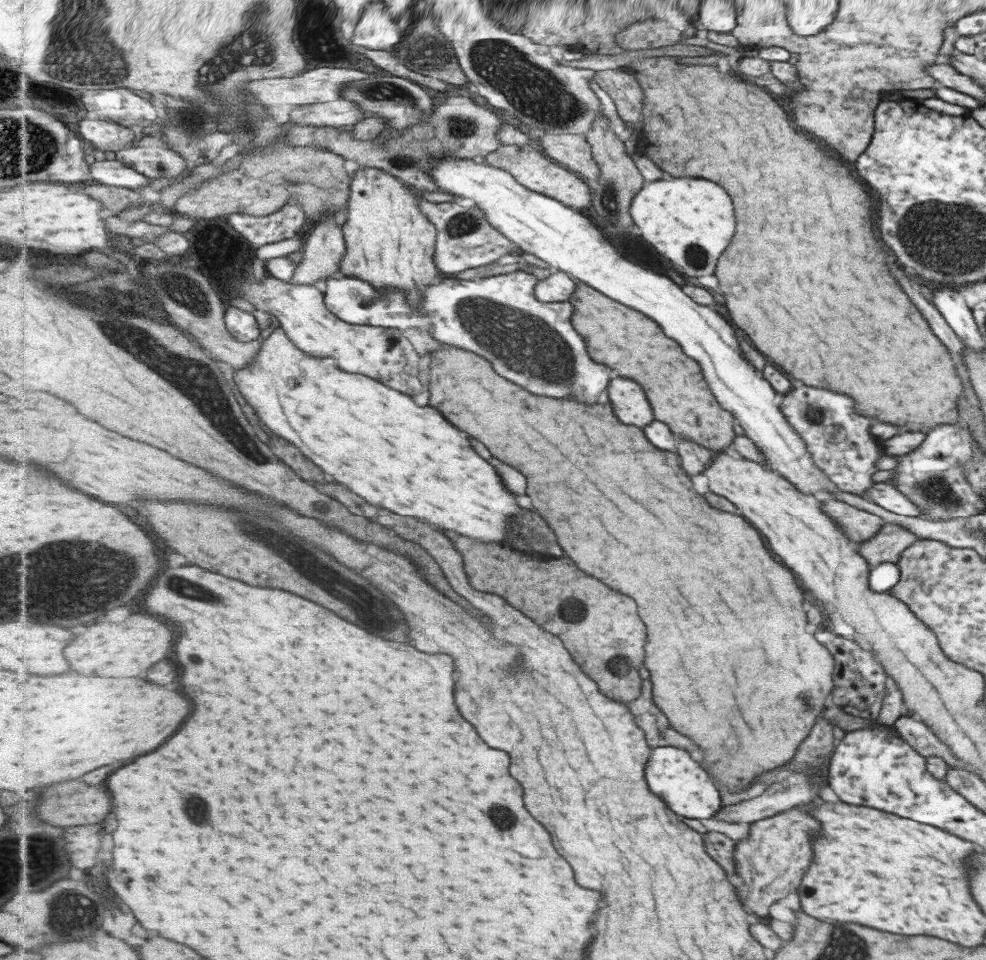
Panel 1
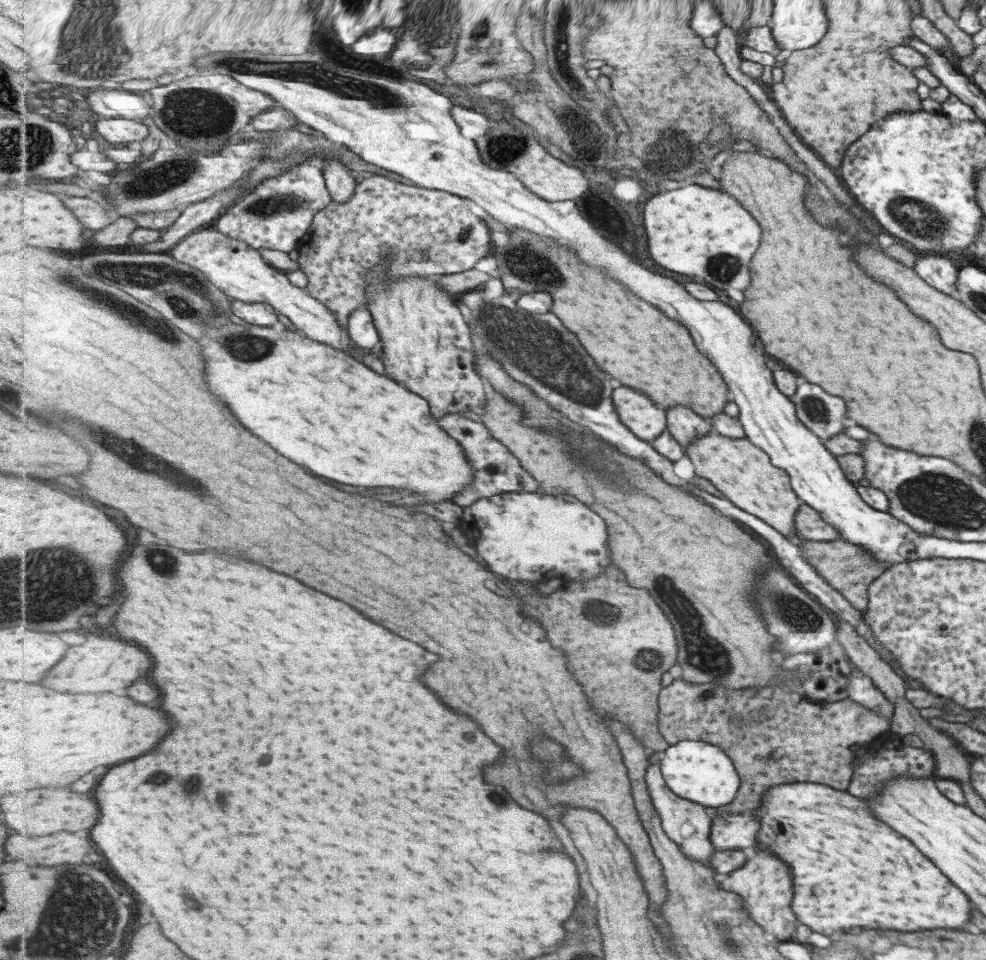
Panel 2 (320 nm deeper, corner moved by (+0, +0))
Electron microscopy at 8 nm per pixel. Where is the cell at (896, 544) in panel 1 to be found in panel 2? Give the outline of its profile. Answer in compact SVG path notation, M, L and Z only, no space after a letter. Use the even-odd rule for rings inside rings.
M841 538L829 542L804 541L799 547L803 555L812 558L812 566L819 575L824 576L824 581L839 592L855 610L861 612L864 612L868 605L868 596L865 594L868 586L889 566L873 558L864 548Z

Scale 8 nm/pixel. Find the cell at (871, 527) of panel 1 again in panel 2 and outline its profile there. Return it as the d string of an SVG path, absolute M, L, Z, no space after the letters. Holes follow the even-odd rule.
M803 503L799 508L799 539L815 542L829 542L839 538L838 529L823 519L817 509Z

